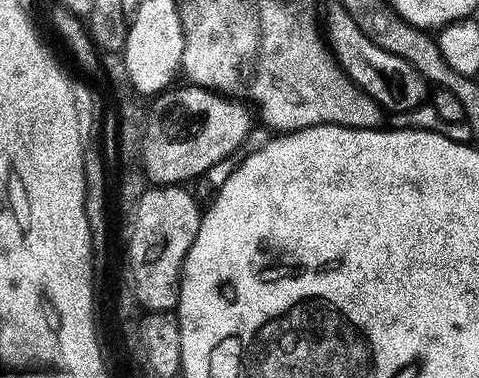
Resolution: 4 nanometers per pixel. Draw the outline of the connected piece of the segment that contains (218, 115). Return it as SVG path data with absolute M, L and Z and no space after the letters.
M185 85L182 91L177 91L178 89L170 90L168 93L160 96L156 100L157 103L152 104L151 114L147 119L147 126L145 129L145 173L149 177L150 184L156 185L158 187L175 187L178 185L189 185L192 184L192 179L197 179L200 175L205 175L208 171L213 171L217 166L220 165L224 159L229 159L245 142L249 139L249 134L253 131L253 119L255 123L255 115L252 110L244 102L238 101L233 97L226 97L224 94L215 91L206 91L204 87L194 87L192 85Z

